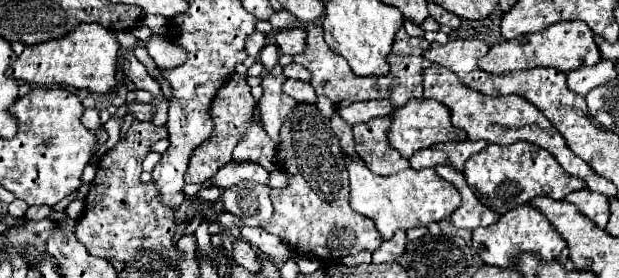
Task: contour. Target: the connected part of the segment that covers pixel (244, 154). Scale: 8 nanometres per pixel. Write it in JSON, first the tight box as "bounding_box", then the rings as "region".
{"bounding_box":[233,112,277,172],"region":[[[253,112],[251,124],[247,128],[243,142],[237,144],[233,150],[233,160],[235,162],[259,162],[263,168],[267,168],[271,172],[277,168],[273,158],[275,158],[275,142],[263,130],[261,120]]]}

